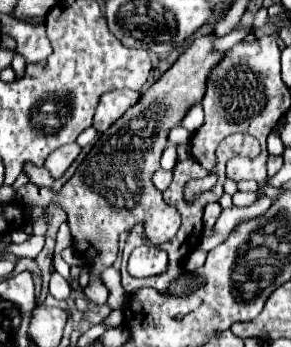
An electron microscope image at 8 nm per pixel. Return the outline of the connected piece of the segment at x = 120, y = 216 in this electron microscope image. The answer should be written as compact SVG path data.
M214 33L194 39L178 61L140 95L138 103L96 139L92 151L60 193L36 187L34 183L26 183L16 193L16 201L26 207L48 207L50 203L64 207L72 233L72 247L76 251L80 249L80 257L90 265L90 283L84 289L88 301L98 305L106 303L108 289L102 285L100 273L116 261L122 233L128 233L136 223L144 223L150 243L160 245L170 241L180 227L180 213L164 203L162 191L152 183L152 175L160 169L160 155L164 151L168 131L178 127L186 113L202 101L202 95L206 93L206 75L210 75L216 63L222 61L224 51L216 51L214 41Z

